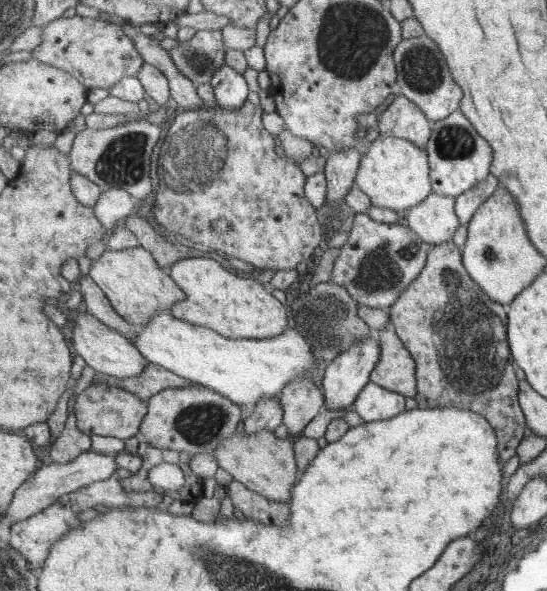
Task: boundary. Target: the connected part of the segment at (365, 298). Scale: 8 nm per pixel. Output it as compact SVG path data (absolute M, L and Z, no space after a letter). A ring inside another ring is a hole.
M357 213L349 235L340 239L342 252L336 259L333 282L342 286L360 305L392 308L402 294L425 271L433 245L404 222L381 223L369 214Z

